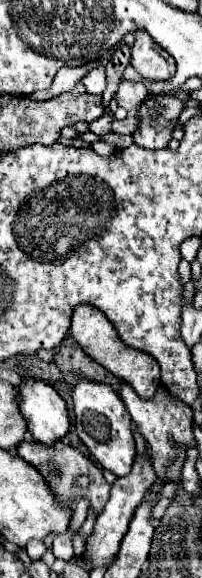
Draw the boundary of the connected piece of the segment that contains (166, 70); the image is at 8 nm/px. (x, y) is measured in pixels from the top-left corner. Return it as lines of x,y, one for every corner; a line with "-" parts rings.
136,30
134,34
136,42
132,46
132,58
130,58
134,70
148,80
172,78
176,72
174,58
168,56
168,52
164,52
160,46
156,46
156,42
152,42
152,38
144,34
144,30

